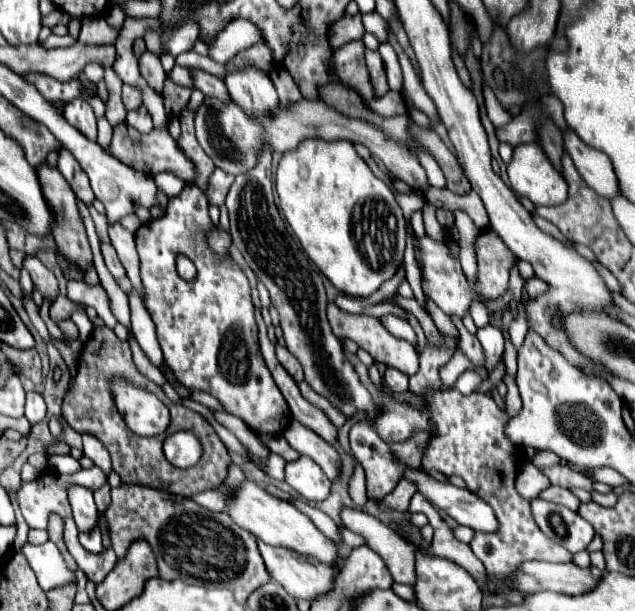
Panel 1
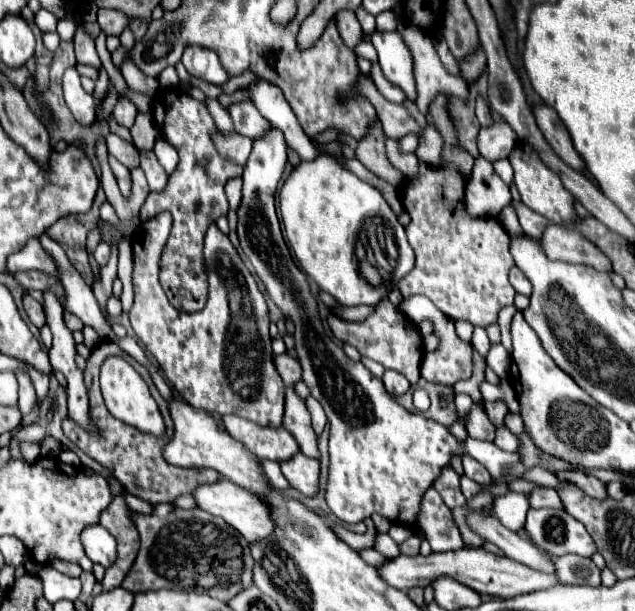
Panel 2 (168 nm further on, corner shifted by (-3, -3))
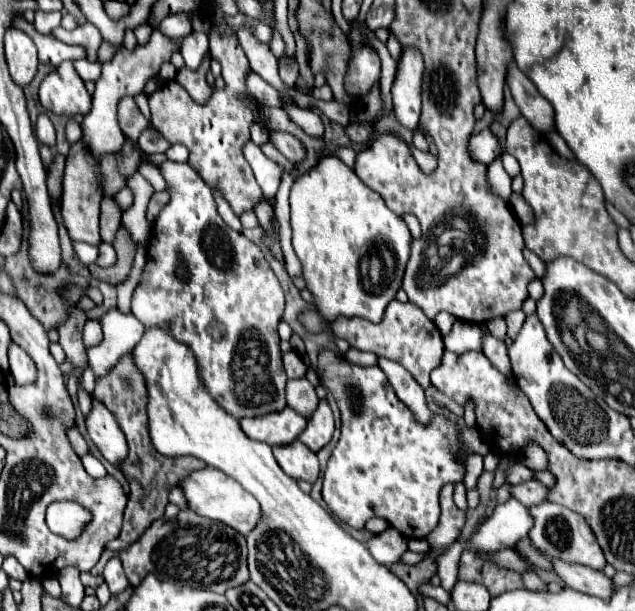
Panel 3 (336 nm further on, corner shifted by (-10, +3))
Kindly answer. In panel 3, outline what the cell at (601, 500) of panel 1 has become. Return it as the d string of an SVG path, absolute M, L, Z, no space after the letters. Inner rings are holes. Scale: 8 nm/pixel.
M514 464L512 468L510 468L510 472L508 472L508 482L510 484L522 484L522 482L528 482L528 480L532 480L534 478L534 470L530 470L530 468L526 468L524 464Z

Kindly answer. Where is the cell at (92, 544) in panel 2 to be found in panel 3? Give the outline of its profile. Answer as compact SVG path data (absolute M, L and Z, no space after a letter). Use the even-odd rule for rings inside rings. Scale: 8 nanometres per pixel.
M112 556L108 560L108 564L104 568L104 578L106 578L106 584L112 594L118 594L128 586L128 580L126 580L126 574L124 574L124 568L122 568L122 562L118 556Z

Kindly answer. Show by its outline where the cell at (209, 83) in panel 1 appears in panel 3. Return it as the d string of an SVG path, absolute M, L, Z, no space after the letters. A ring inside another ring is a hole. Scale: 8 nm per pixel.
M270 132L270 142L294 164L300 162L304 158L304 146L300 140L296 140L292 134L288 132Z

